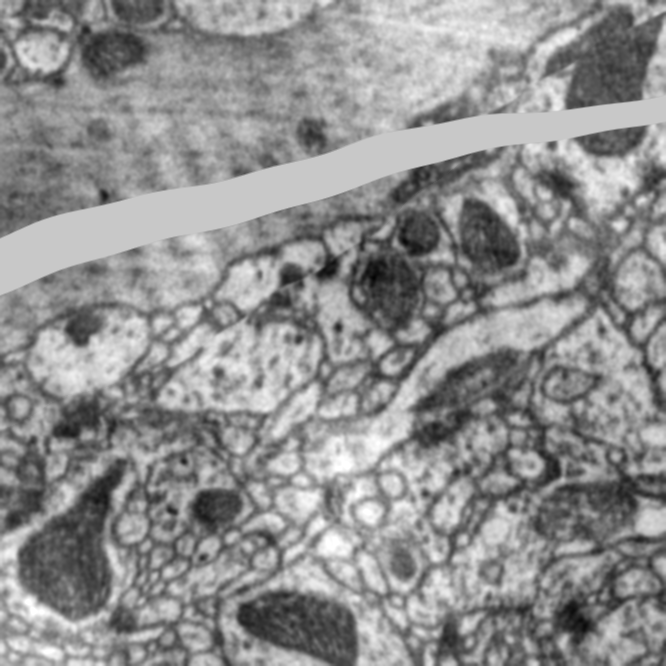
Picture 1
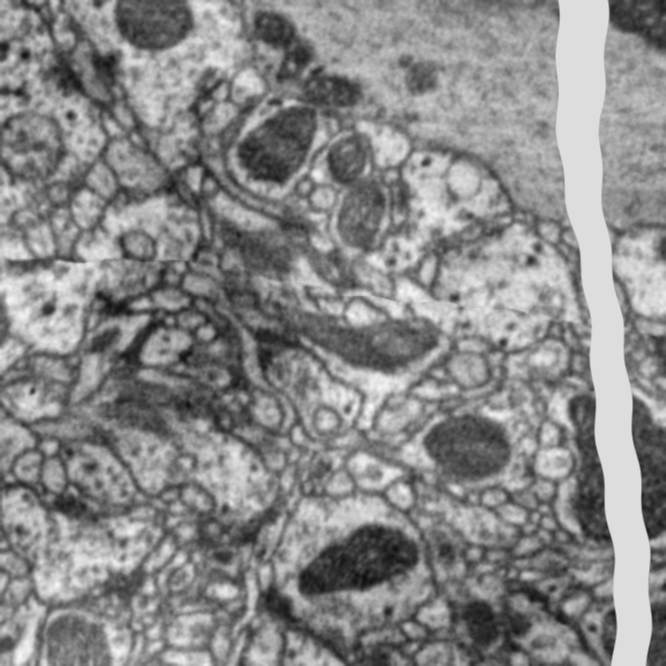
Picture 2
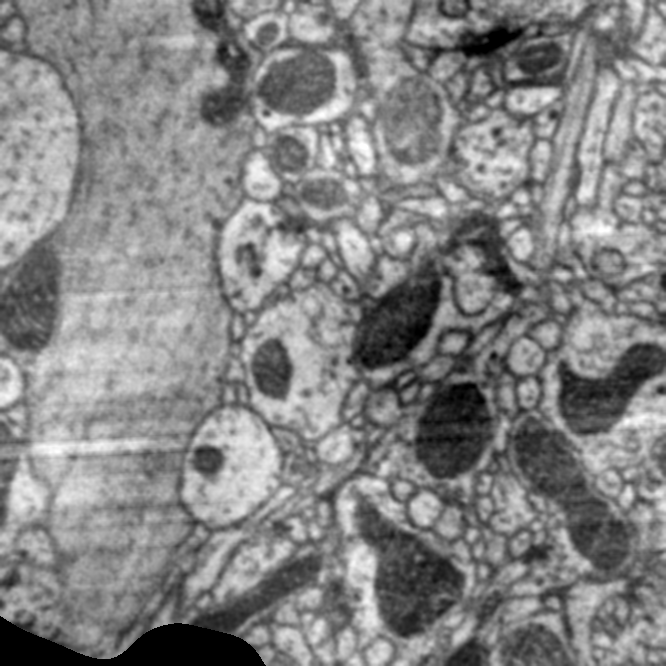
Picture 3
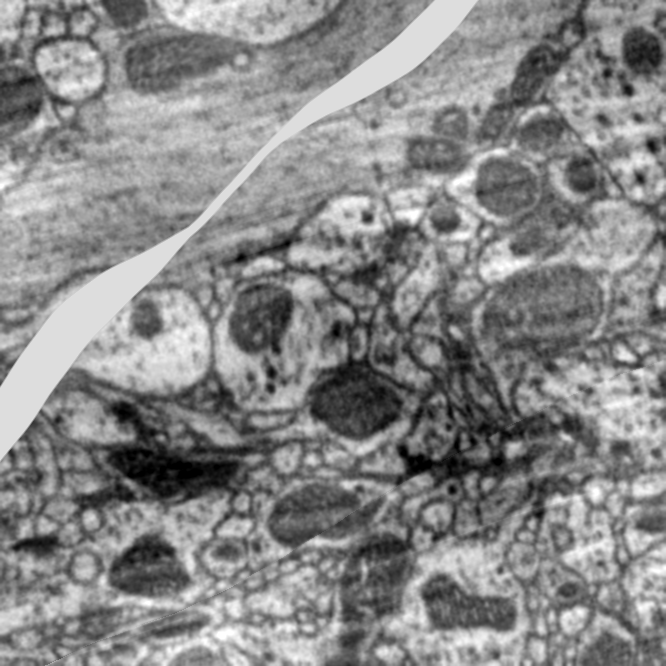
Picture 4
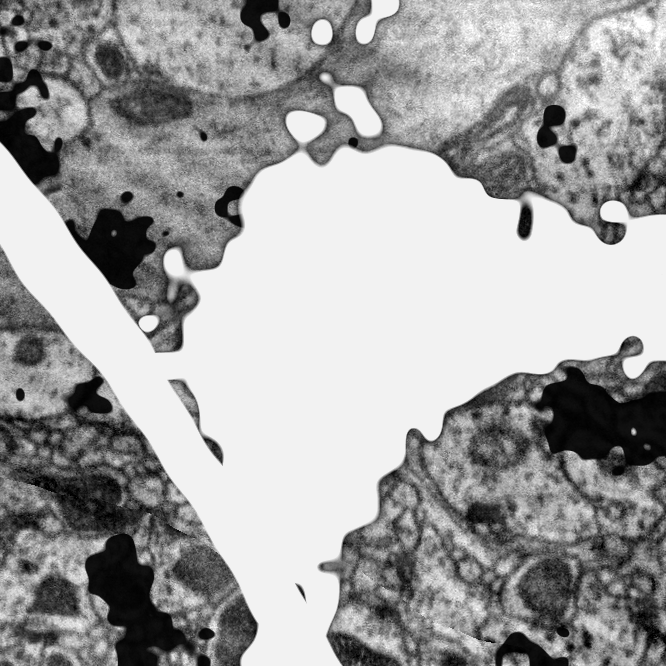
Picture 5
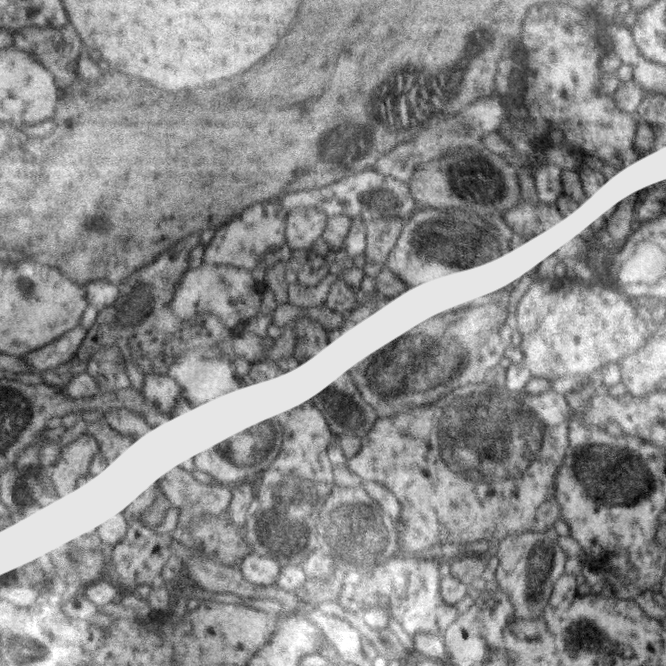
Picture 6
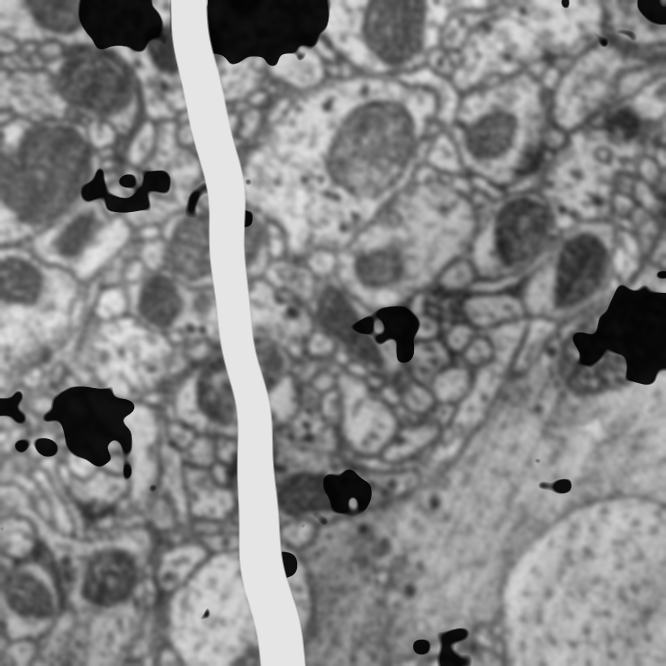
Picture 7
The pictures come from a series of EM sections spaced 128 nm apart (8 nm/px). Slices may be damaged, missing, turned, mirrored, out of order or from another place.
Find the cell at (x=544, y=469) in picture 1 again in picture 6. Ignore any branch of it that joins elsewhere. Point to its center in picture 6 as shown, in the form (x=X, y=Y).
(x=611, y=490)

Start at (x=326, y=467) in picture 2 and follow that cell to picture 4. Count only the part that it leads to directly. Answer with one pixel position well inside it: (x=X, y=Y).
(x=301, y=520)

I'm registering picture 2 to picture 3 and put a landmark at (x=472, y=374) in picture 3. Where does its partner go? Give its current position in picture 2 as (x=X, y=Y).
(x=411, y=436)

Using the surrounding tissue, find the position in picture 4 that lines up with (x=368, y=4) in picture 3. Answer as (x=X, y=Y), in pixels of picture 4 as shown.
(x=625, y=207)

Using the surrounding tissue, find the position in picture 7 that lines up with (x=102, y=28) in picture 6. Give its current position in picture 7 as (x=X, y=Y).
(x=535, y=658)

